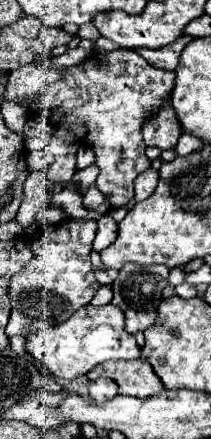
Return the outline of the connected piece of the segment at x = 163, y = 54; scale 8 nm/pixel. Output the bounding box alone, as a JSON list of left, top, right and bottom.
[136,34,192,70]

